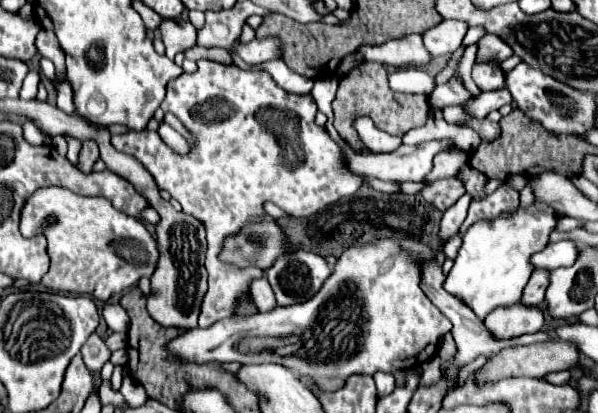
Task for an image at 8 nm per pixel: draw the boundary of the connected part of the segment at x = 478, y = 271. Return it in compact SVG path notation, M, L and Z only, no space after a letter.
M535 201L529 207L519 205L515 211L501 213L491 221L477 221L463 237L463 247L447 275L445 289L467 301L481 319L495 307L519 303L523 287L535 271L535 267L531 267L531 255L539 253L549 243L549 235L555 231L557 219L559 213L551 209L551 205Z

